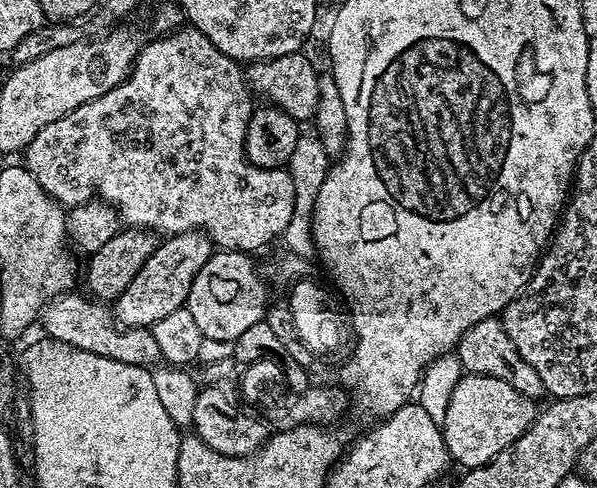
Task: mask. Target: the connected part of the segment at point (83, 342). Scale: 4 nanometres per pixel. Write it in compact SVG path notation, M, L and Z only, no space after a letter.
M67 292L46 302L36 320L37 326L40 325L43 329L42 333L47 338L72 345L81 351L96 353L97 356L128 365L149 368L161 360L156 339L149 328L119 327L114 324L113 312L105 302L84 297L75 292Z

